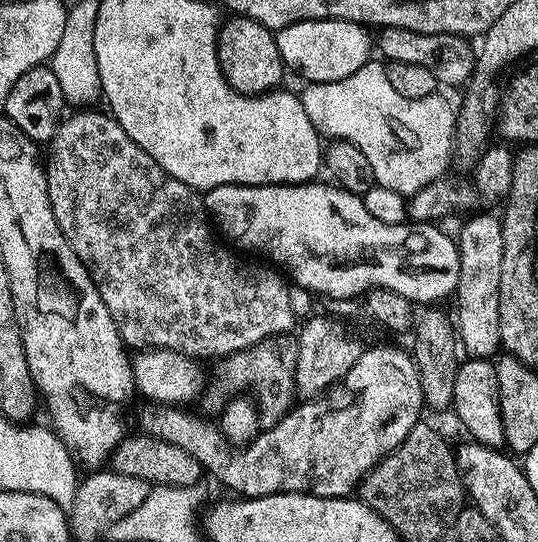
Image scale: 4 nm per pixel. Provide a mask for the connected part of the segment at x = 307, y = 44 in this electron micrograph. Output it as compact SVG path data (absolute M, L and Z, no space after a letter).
M298 21L276 31L275 42L284 65L300 72L308 83L335 83L370 61L373 42L366 27L351 21Z

